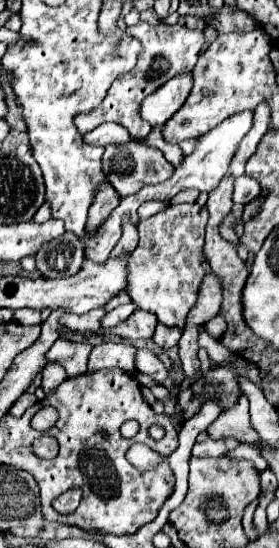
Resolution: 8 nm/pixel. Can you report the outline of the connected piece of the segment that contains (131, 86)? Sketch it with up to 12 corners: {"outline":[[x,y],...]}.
{"outline":[[128,26],[138,62],[112,82],[98,108],[74,118],[82,134],[104,122],[132,138],[152,126],[142,100],[198,62],[202,30]]}

